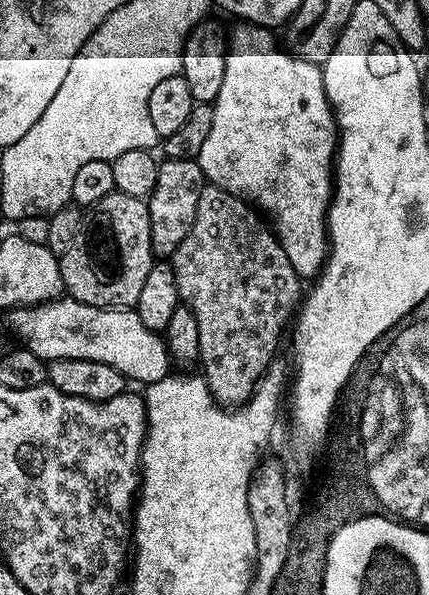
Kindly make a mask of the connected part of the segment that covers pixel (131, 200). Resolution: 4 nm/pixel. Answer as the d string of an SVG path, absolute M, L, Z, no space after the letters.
M119 190L107 193L103 201L99 201L88 212L81 228L81 236L71 249L67 249L65 255L60 256L61 285L67 292L68 298L78 299L92 307L104 307L106 309L133 309L139 301L139 293L151 273L155 256L151 243L151 217L149 216L149 204L139 197L130 197L129 194Z

